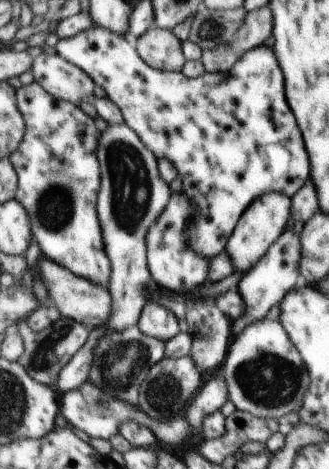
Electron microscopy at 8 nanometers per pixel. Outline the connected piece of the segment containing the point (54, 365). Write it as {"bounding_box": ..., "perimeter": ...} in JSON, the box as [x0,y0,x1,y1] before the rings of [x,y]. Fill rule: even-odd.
{"bounding_box":[17,316,90,386],"perimeter":[[[61,316],[54,324],[50,324],[46,330],[34,332],[28,326],[26,319],[22,318],[17,323],[24,342],[24,352],[22,352],[20,360],[17,360],[18,364],[24,366],[24,370],[27,370],[28,374],[36,379],[36,382],[44,383],[46,386],[54,386],[58,382],[60,370],[84,346],[90,330],[86,326],[82,326],[80,322]]]}

